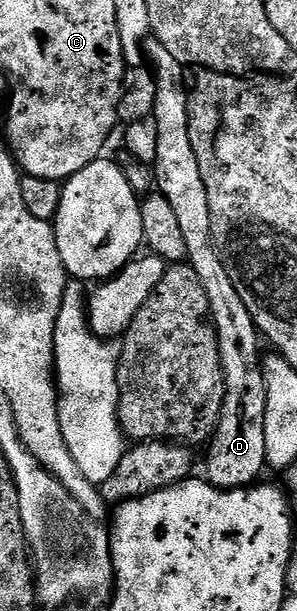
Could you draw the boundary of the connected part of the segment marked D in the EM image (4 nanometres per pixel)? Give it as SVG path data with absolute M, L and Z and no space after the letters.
M152 37L145 41L145 58L154 78L157 80L155 105L152 119L159 125L159 153L155 164L155 187L167 201L179 220L179 231L188 247L187 263L201 278L207 293L209 314L213 328L217 330L217 344L221 358L221 372L225 374L225 400L221 420L208 444L208 482L222 489L247 487L258 482L265 462L265 414L267 413L267 385L263 370L262 336L259 334L235 281L227 273L211 233L211 209L207 205L207 189L199 173L199 161L195 161L195 149L191 149L189 128L189 93L186 68L159 40Z

